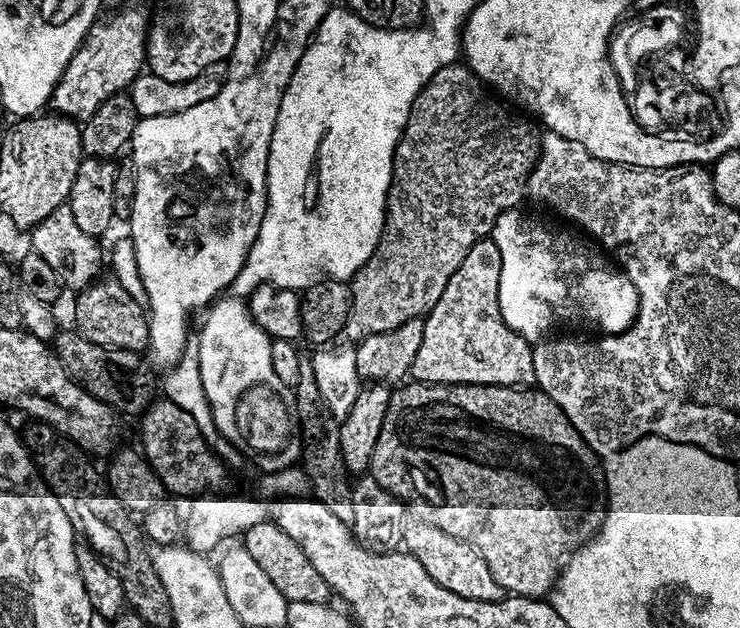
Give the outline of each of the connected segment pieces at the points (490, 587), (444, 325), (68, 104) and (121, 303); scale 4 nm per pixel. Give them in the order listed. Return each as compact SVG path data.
M405 519L403 547L414 558L418 558L418 562L422 562L426 574L430 574L438 586L471 600L505 599L504 588L494 582L494 574L490 574L490 566L486 566L482 554L466 542L446 534L446 530L438 530L438 526L429 524L427 520Z
M490 238L476 240L466 258L462 258L462 266L458 266L450 282L446 282L442 298L438 298L436 305L423 317L422 346L418 346L410 373L413 381L422 384L497 384L507 388L528 386L535 381L533 345L510 330L502 318L498 298L501 278L502 254L498 254L498 246Z
M124 8L113 16L97 19L84 36L84 42L70 58L66 70L52 91L50 108L53 113L83 122L96 113L106 98L123 93L146 64L149 13L140 8Z
M112 274L97 278L78 292L76 300L75 331L82 338L107 348L121 348L131 352L143 353L148 347L148 312L146 308L134 302L126 290Z

